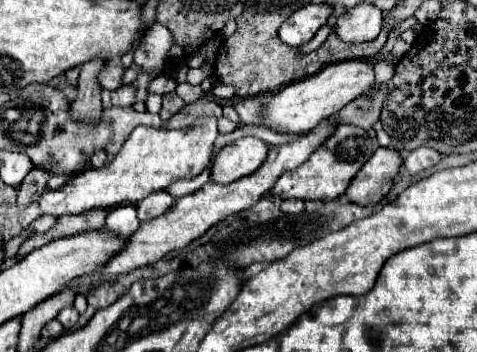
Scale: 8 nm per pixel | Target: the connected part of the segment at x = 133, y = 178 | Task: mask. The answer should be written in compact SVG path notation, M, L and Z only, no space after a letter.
M198 117L186 129L168 129L168 127L136 127L118 155L100 167L100 169L84 169L76 177L72 177L66 185L56 191L46 191L40 197L40 211L42 215L62 217L62 215L82 215L92 209L108 209L122 203L138 203L142 197L150 195L152 191L166 189L176 179L190 179L202 173L212 157L212 145L218 137L216 117Z

